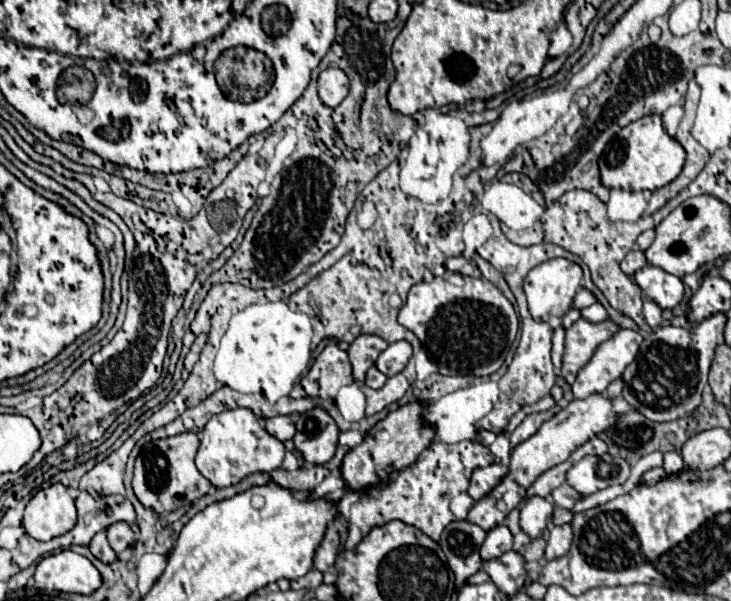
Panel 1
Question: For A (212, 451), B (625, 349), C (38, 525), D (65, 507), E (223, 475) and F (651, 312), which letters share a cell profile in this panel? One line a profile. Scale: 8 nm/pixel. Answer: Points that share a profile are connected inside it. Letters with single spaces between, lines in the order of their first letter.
A E
B
C D
F

